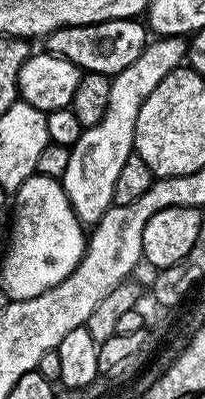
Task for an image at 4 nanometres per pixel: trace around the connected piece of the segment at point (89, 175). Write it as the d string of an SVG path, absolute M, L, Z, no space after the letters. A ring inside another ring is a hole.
M157 37L146 46L145 52L136 61L127 65L127 69L112 76L111 101L107 101L107 113L103 113L103 121L82 130L79 141L71 148L71 162L67 164L67 173L63 173L60 179L70 205L82 224L95 225L103 217L103 213L113 206L115 180L127 162L127 157L134 154L135 117L139 117L139 109L143 101L151 97L155 85L159 85L159 81L163 81L167 73L182 66L186 55L187 43L184 38Z

